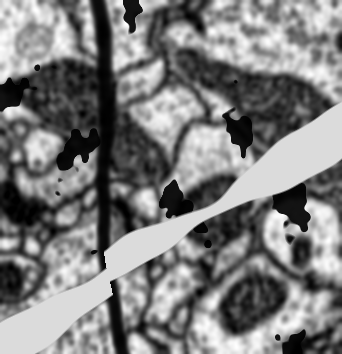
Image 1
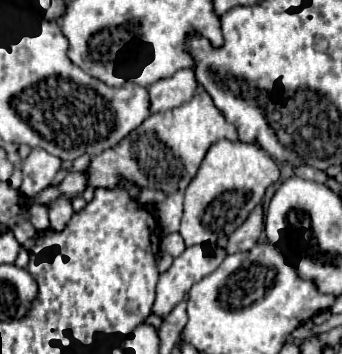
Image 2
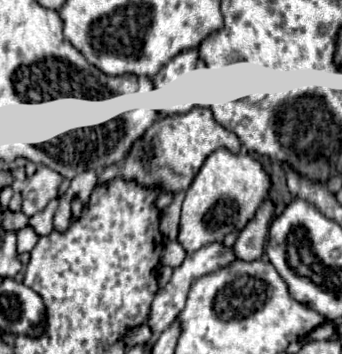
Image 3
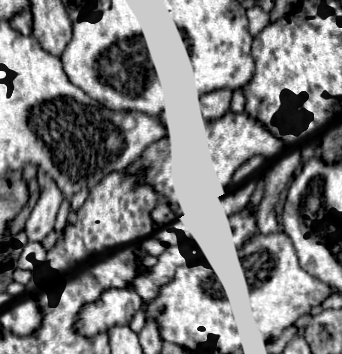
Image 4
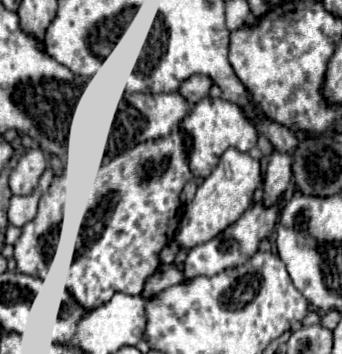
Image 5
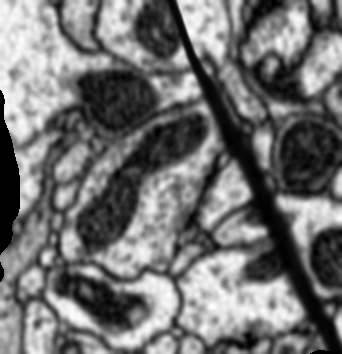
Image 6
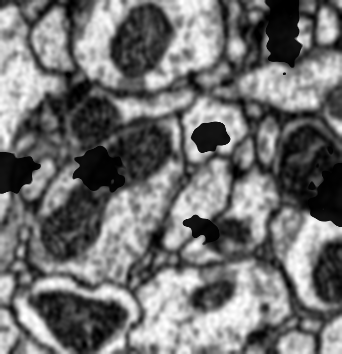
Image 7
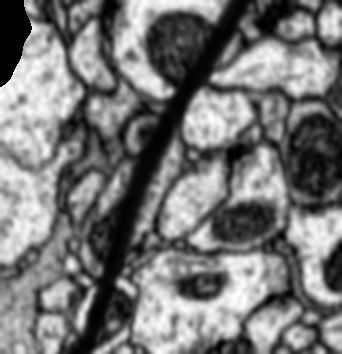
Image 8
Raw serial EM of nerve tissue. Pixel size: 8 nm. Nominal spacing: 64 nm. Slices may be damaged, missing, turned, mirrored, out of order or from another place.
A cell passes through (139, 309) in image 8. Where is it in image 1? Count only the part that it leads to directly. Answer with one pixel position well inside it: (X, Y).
(249, 331)

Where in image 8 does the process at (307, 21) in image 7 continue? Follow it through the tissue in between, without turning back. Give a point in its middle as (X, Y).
(299, 25)

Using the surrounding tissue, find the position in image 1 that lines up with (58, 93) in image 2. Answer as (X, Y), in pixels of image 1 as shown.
(66, 78)

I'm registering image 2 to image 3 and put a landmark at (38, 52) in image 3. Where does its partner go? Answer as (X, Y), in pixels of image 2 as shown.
(40, 72)

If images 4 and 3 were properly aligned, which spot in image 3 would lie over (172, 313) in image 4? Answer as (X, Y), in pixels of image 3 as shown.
(179, 339)

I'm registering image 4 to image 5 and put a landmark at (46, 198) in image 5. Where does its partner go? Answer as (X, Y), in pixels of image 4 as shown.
(58, 240)

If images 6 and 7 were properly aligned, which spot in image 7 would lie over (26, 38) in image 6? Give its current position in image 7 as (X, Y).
(0, 49)

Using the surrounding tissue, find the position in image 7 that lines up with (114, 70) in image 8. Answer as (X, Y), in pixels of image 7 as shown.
(78, 64)

